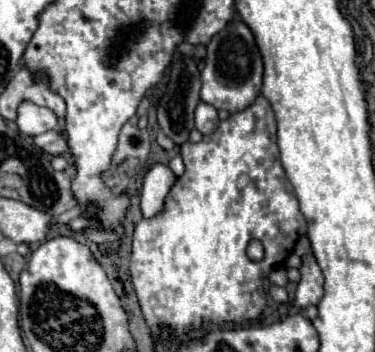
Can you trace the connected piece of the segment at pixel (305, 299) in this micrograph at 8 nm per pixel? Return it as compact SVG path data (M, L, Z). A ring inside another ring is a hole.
M313 255L303 257L303 267L301 271L301 281L295 293L295 303L299 307L309 307L317 305L323 297L323 273L315 261Z

